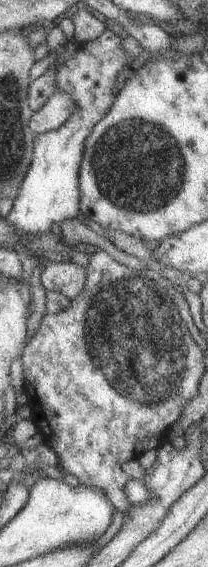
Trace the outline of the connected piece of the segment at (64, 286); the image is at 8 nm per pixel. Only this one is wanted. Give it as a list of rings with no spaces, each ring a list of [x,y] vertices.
[[[49,261],[41,273],[41,282],[46,291],[58,291],[73,299],[84,288],[87,277],[85,267],[64,261]]]

